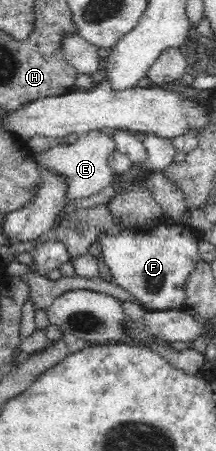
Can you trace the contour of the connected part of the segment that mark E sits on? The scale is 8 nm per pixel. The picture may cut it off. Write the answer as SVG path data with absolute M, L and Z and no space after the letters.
M92 131L80 135L74 144L56 144L42 151L31 149L30 153L32 153L34 163L38 167L38 184L34 184L30 188L30 201L28 203L31 203L39 193L43 185L41 172L46 169L66 181L66 200L64 200L66 204L64 206L71 200L76 200L76 198L88 198L88 196L98 194L112 181L113 170L109 167L108 154L115 149L112 134L103 131Z

